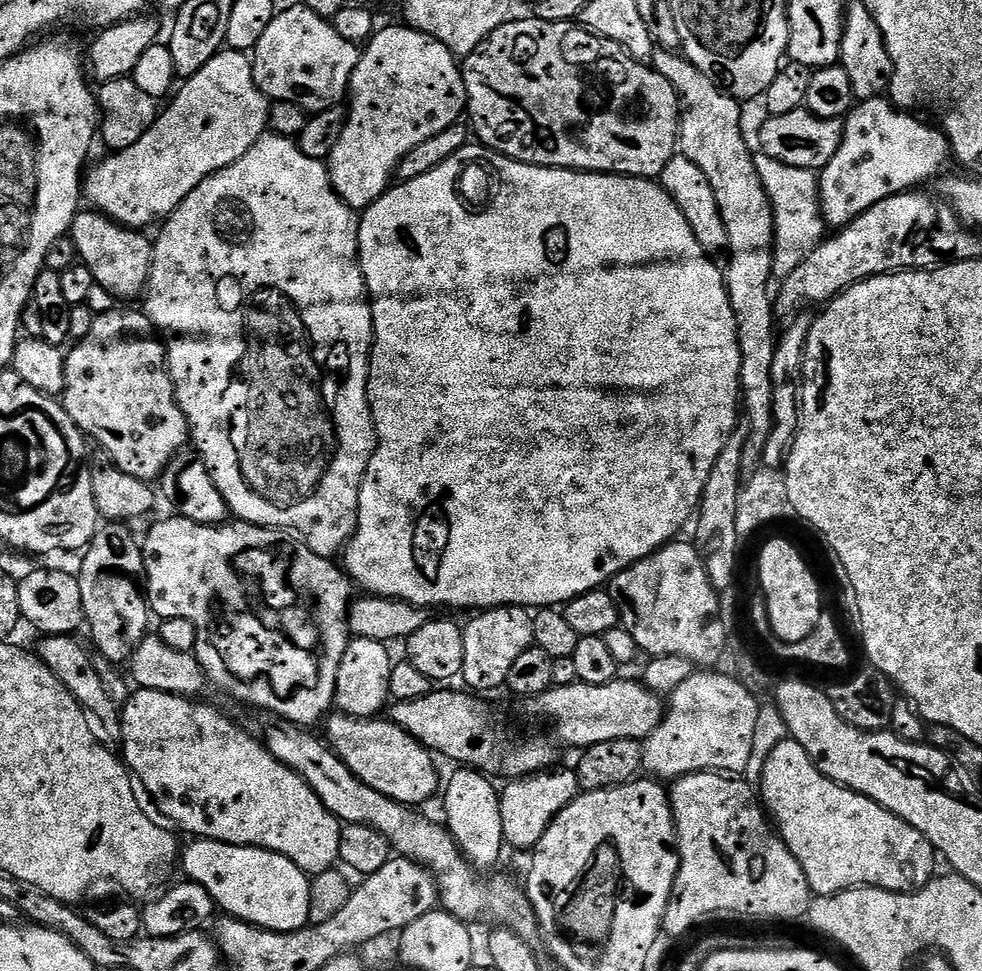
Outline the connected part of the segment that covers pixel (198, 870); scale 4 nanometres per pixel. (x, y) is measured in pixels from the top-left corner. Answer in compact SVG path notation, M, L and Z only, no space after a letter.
M196 838L189 848L182 852L182 872L193 884L200 884L210 894L221 913L254 924L257 928L267 928L270 932L296 932L309 927L310 921L310 877L290 858L266 848L254 848L246 844L227 844L217 840Z

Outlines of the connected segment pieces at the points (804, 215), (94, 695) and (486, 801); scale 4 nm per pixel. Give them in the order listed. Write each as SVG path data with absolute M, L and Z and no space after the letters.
M763 154L755 157L758 178L772 204L776 238L772 249L773 277L783 278L794 270L825 239L826 221L820 212L820 182L816 172L798 166L786 166Z
M44 636L41 641L38 649L40 660L60 679L62 686L94 721L92 724L94 738L102 746L113 750L119 749L124 742L120 725L121 709L112 701L112 696L108 693L95 662L88 657L87 650L72 636Z
M460 766L455 771L456 773L449 780L447 777L442 788L444 816L448 819L446 829L472 868L495 869L494 866L499 862L500 855L506 852L502 830L502 806L500 805L501 789L495 788L483 776L485 774L483 771L471 766Z

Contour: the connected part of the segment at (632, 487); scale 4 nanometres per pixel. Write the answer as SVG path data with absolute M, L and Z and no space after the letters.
M469 146L469 147L466 147L466 148L463 148L463 149L462 149L462 150L458 150L458 154L454 154L454 155L453 155L453 156L451 156L451 157L450 157L450 158L446 158L446 162L442 162L442 166L438 166L438 167L437 167L437 168L435 168L435 169L434 169L434 170L430 170L430 174L422 174L422 178L414 178L414 179L413 179L413 180L405 180L405 181L403 181L403 182L400 182L400 183L397 183L397 184L396 184L396 185L395 185L395 186L392 186L392 187L389 187L389 189L388 189L388 191L387 191L387 192L385 192L385 193L384 193L384 195L383 195L383 196L379 196L379 198L378 198L378 199L377 199L377 200L376 200L376 201L375 201L375 202L373 202L373 203L372 203L372 205L370 205L370 207L368 207L368 208L365 208L365 209L363 209L363 212L362 212L362 215L361 215L361 216L360 216L360 217L359 217L359 222L360 222L360 268L361 268L361 269L362 269L362 270L363 270L363 271L364 271L364 283L365 283L365 284L367 284L367 286L368 286L368 294L369 294L369 297L371 297L371 300L370 300L370 303L371 303L371 305L372 305L372 354L371 354L371 356L369 356L369 357L368 357L368 405L369 405L369 406L370 406L370 410L371 410L371 411L372 411L372 421L373 421L373 422L374 422L374 426L375 426L375 427L376 427L376 439L377 439L377 441L376 441L376 453L374 453L374 454L373 454L373 455L372 455L372 457L371 457L371 458L370 458L370 466L369 466L369 467L368 467L368 469L367 469L367 470L366 470L366 474L365 474L365 475L364 475L364 477L363 477L363 478L362 478L362 486L361 486L361 487L360 487L360 497L359 497L359 498L358 498L358 518L357 518L357 519L356 519L356 530L355 530L355 532L353 532L353 534L352 534L352 538L351 538L351 540L349 540L349 541L348 541L348 543L347 543L347 545L346 545L346 547L345 547L345 548L344 548L344 549L343 549L343 552L342 552L342 561L343 561L343 560L344 560L344 564L343 564L343 563L342 563L342 568L343 568L343 571L345 571L345 572L347 572L347 573L348 573L348 575L349 575L349 577L351 577L351 579L352 579L352 580L353 580L353 581L355 581L355 583L356 583L356 584L357 584L357 585L359 585L359 587L360 587L360 584L361 584L361 586L362 586L362 587L364 587L364 588L365 588L365 590L363 590L363 591L364 591L364 592L365 592L365 593L368 593L368 594L371 594L371 595L372 595L372 596L373 596L373 597L384 597L384 598L386 598L386 599L392 599L392 600L405 600L405 601L406 601L406 602L410 602L410 603L411 603L411 604L416 604L416 605L418 605L418 607L419 607L419 608L426 608L426 609L429 609L429 610L435 610L435 608L472 608L472 609L471 609L471 610L487 610L487 609L489 609L489 608L503 608L503 607L505 607L505 606L515 606L515 607L517 607L517 608L527 608L527 609L529 609L529 610L539 610L539 609L542 609L542 608L556 608L556 607L557 607L557 606L563 606L563 605L565 605L565 604L567 604L567 603L568 603L568 601L570 601L570 600L573 600L573 599L574 599L574 598L578 598L578 597L579 597L579 596L581 596L581 595L582 595L582 594L586 594L586 593L587 593L587 592L594 592L594 591L597 591L597 589L599 589L599 588L600 588L600 587L601 587L601 586L604 586L604 585L607 585L607 584L608 584L608 583L609 583L609 581L611 581L611 579L612 579L612 577L613 577L613 576L616 576L616 575L618 575L618 574L619 574L619 572L621 572L621 571L622 571L622 570L626 570L626 569L627 569L627 568L629 568L629 567L630 567L630 566L631 566L631 564L637 564L637 562L638 562L638 561L640 561L640 560L645 560L645 559L646 559L646 558L647 558L647 557L648 557L648 556L651 556L651 555L652 555L652 553L653 553L653 552L657 552L657 551L658 551L658 549L660 549L660 548L663 548L663 547L664 547L664 545L665 545L665 544L667 544L667 543L669 543L669 542L672 542L672 541L675 541L675 540L676 540L676 539L677 539L677 537L679 537L679 536L676 536L676 535L678 535L678 534L679 534L679 532L680 532L680 527L682 527L682 526L683 526L683 524L684 524L684 523L686 523L686 522L687 522L687 520L688 520L688 519L690 519L690 520L689 520L689 521L691 521L691 520L692 520L692 519L693 519L693 516L694 516L694 513L695 513L695 512L696 512L696 511L697 511L697 509L699 509L699 506L700 506L700 497L701 497L701 496L702 496L702 494L703 494L703 490L704 490L704 487L705 487L705 486L706 486L706 482L707 482L707 481L708 481L708 479L709 479L709 478L710 478L710 474L711 474L711 473L712 473L712 471L713 471L713 470L714 470L714 466L715 466L715 465L716 465L716 463L717 463L717 462L718 462L718 454L722 454L722 446L726 446L726 442L727 442L727 441L728 441L728 439L730 439L730 437L732 437L732 432L733 432L733 430L734 430L734 429L736 429L736 426L737 426L737 423L738 423L738 417L736 417L736 411L738 411L738 410L739 410L739 411L741 411L741 408L742 408L742 393L741 393L741 390L740 390L740 347L739 347L739 346L738 346L738 326L737 326L737 325L736 325L736 319L735 319L735 318L734 318L734 310L733 310L733 309L732 309L732 307L731 307L731 306L730 306L730 298L729 298L729 297L728 297L728 286L727 286L727 283L726 283L726 276L725 276L725 273L724 273L724 272L723 272L723 271L721 271L721 269L720 269L720 268L719 268L719 267L718 267L718 265L717 265L717 264L716 264L716 263L714 263L714 261L712 261L712 260L711 260L711 258L709 258L709 257L708 257L708 256L707 256L707 254L705 254L705 253L704 253L704 251L703 251L703 250L702 250L702 246L698 246L698 238L694 238L694 230L690 230L690 222L686 222L686 218L682 218L682 210L678 210L678 206L677 206L677 205L676 205L676 203L675 203L675 202L673 202L673 200L672 200L672 199L671 199L671 198L670 198L670 194L669 194L669 193L668 193L668 192L666 192L666 191L664 191L664 189L663 189L663 188L661 188L661 187L660 187L660 185L659 185L659 183L656 183L656 182L653 182L653 181L652 181L652 180L651 180L651 179L648 179L648 178L641 178L641 177L639 177L639 176L614 176L614 175L611 175L611 174L609 174L609 173L607 173L607 172L578 172L578 171L575 171L575 170L573 170L573 169L571 169L571 168L539 168L539 166L537 166L537 164L523 164L523 163L522 163L522 162L518 162L518 161L517 161L517 160L512 160L512 159L510 159L510 158L509 158L509 157L508 157L508 156L503 156L503 155L502 155L502 154L501 154L501 153L500 153L500 152L493 152L493 151L492 151L492 149L490 149L490 148L485 148L485 147L483 147L483 146Z

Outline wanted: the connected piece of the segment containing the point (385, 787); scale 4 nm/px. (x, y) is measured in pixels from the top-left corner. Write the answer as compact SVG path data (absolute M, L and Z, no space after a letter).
M343 714L329 715L327 724L328 747L359 780L378 790L378 794L386 794L386 798L409 806L420 806L418 804L426 803L435 792L437 795L442 776L440 780L436 773L437 761L433 753L419 744L409 732L402 730L402 726L393 724L388 718L359 720L357 716Z

